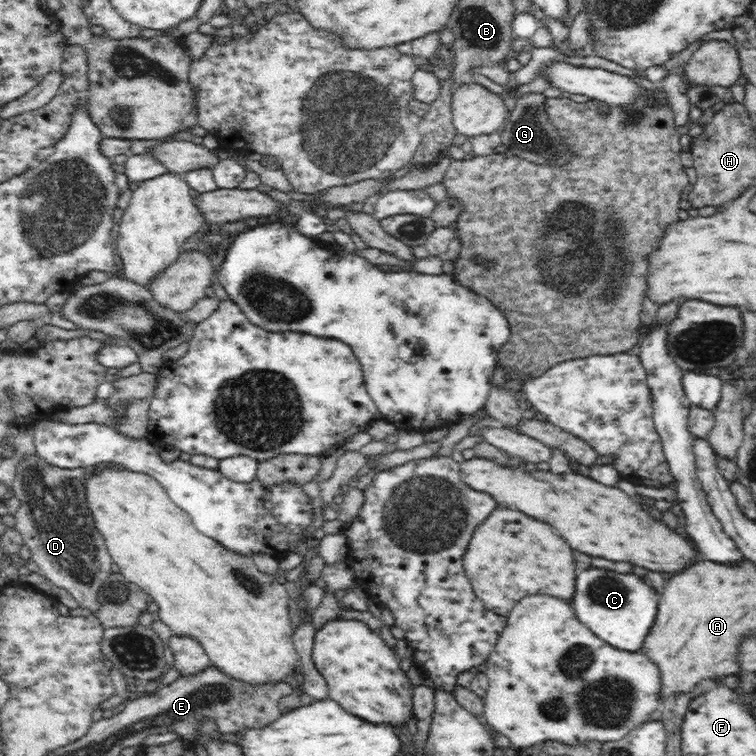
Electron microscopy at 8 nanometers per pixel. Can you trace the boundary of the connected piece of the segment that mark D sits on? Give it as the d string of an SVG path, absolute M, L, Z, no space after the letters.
M33 454L21 459L20 464L16 467L15 477L10 488L12 493L19 500L19 509L15 513L16 524L15 530L23 537L25 544L28 546L32 553L32 561L35 562L38 567L40 567L41 574L43 574L47 580L50 580L55 586L62 588L69 592L69 594L79 603L80 606L90 608L92 611L96 610L100 605L98 605L98 592L103 588L106 583L106 577L110 574L112 568L112 558L108 553L107 547L104 545L104 536L97 530L95 526L94 518L92 518L92 513L88 508L86 492L84 482L86 482L86 474L89 469L84 467L78 468L62 468L48 464L44 461L42 457L38 457L37 454Z

